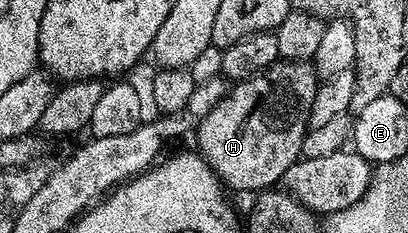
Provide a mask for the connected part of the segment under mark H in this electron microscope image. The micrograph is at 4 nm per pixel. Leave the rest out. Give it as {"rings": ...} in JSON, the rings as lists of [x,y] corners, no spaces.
{"rings":[[[277,62],[267,72],[239,81],[224,100],[218,102],[218,106],[214,106],[210,114],[206,114],[199,128],[195,129],[195,147],[199,155],[204,157],[221,181],[236,192],[259,194],[279,185],[286,170],[290,170],[290,166],[294,166],[296,161],[301,159],[300,151],[310,127],[308,119],[314,106],[317,87],[315,67],[308,62]]]}

